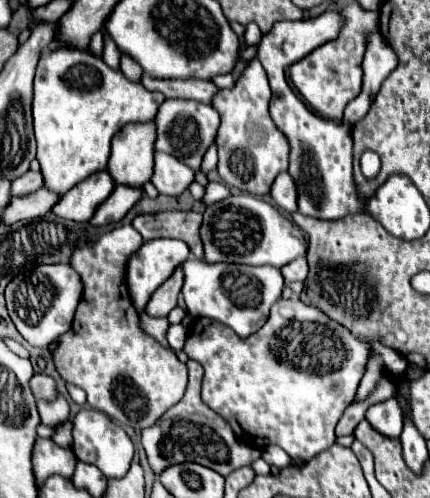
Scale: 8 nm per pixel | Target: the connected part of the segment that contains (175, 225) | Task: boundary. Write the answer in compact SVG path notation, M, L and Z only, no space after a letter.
M158 212L158 214L140 214L134 218L132 226L142 234L144 240L154 238L178 238L186 242L192 254L198 260L204 260L202 240L198 252L198 230L202 226L200 212Z

